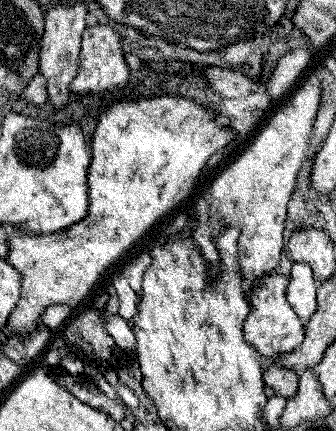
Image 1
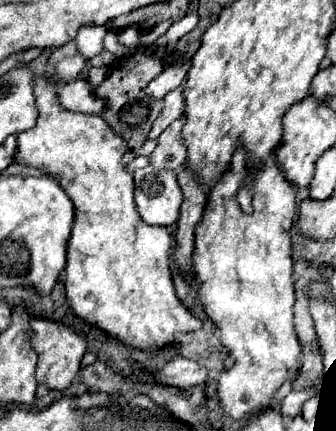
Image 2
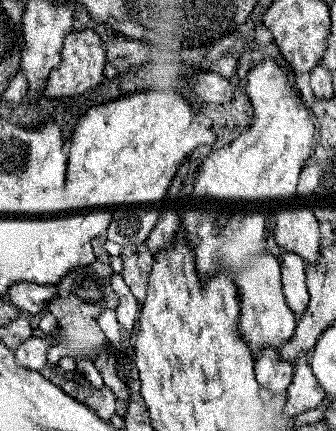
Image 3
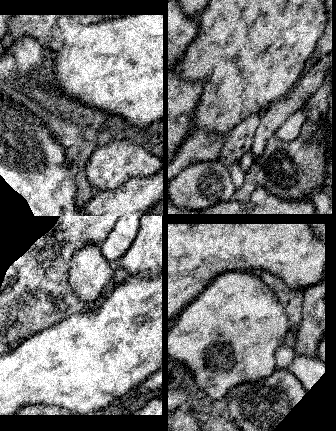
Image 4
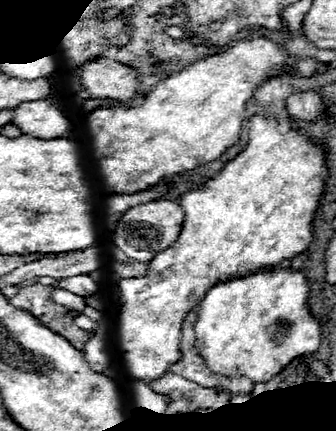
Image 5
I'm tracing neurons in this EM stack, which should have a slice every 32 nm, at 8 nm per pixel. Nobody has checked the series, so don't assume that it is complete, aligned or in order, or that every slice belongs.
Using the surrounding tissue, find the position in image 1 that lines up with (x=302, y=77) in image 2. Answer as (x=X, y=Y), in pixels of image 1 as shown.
(x=250, y=373)

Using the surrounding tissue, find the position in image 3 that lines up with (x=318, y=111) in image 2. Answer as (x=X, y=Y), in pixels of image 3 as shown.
(x=270, y=344)

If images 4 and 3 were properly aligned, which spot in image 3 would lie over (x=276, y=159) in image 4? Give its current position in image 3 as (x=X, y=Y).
(x=97, y=291)

